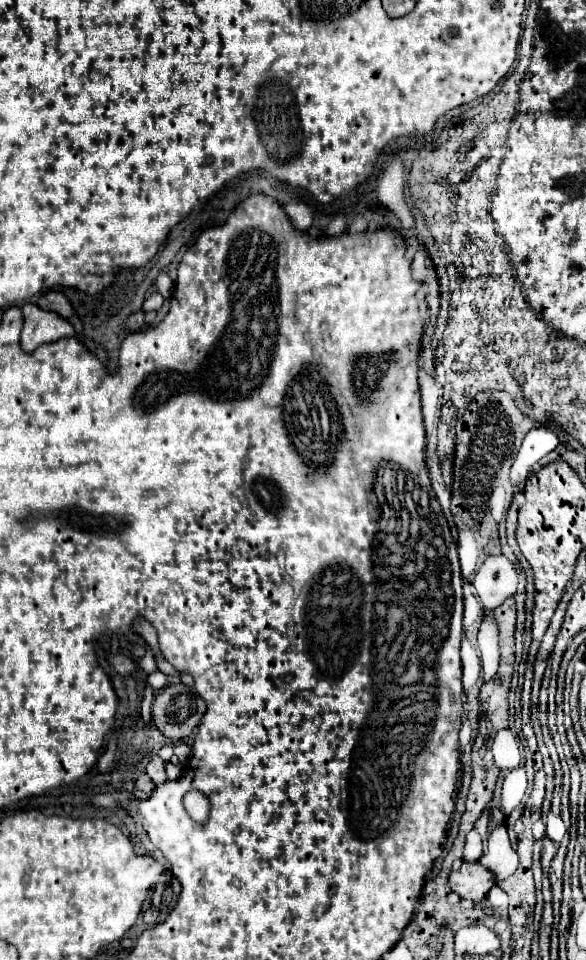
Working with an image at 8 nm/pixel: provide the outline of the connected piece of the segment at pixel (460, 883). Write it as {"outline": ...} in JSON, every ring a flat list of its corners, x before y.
{"outline":[[463,862,459,870,453,870,449,874,449,886,461,898,481,902,495,886,495,876,479,862]]}

